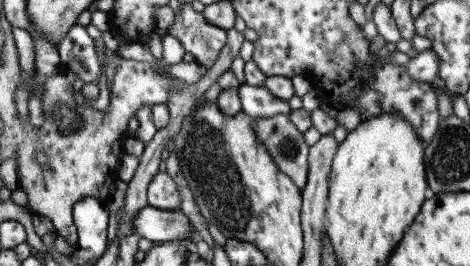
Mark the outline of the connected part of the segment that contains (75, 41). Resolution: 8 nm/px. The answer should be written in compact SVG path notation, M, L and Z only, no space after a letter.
M74 24L58 44L57 51L59 62L75 75L78 85L90 81L97 84L102 72L94 52L94 41L86 34L85 28Z

